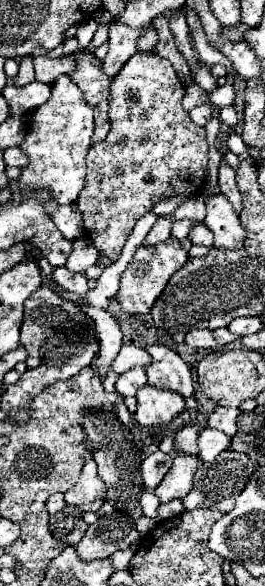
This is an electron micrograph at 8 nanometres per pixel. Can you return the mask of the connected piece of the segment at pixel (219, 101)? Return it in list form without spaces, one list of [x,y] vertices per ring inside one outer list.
[[[227,77],[226,84],[214,89],[209,96],[209,99],[212,104],[219,108],[232,105],[235,101],[235,89],[232,78]]]

